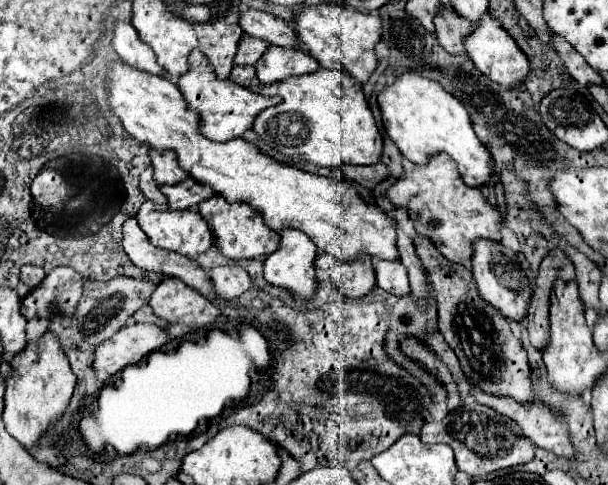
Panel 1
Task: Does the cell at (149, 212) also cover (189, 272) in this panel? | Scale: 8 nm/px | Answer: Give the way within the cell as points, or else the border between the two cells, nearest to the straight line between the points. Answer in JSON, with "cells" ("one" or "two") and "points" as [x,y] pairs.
{"cells":"two","points":[[135,216],[138,220],[138,225],[146,233],[152,245],[179,253],[190,259],[195,259]]}

